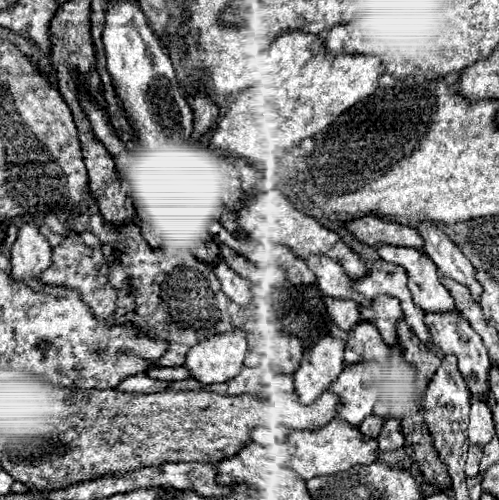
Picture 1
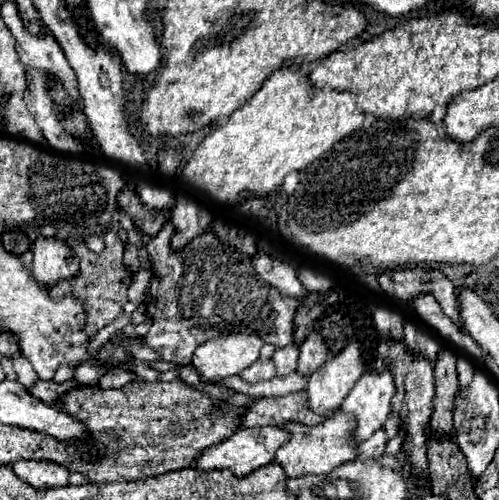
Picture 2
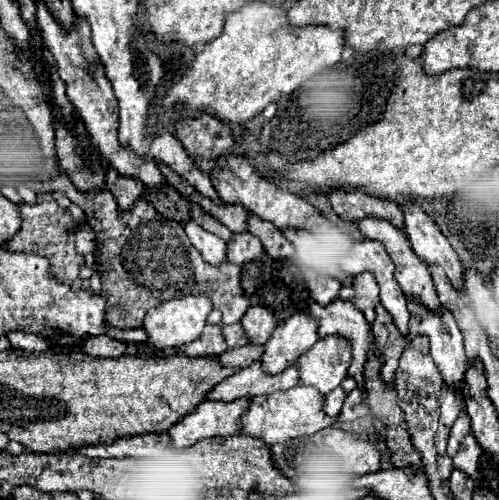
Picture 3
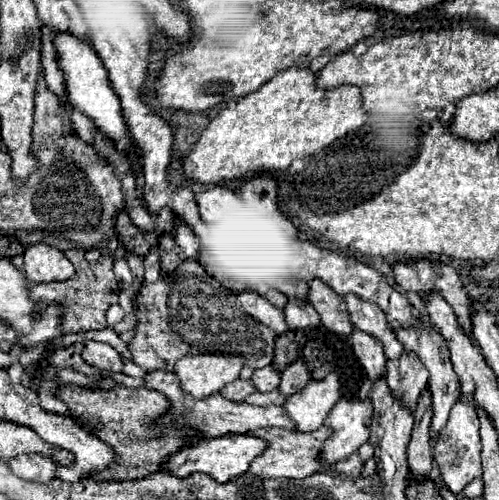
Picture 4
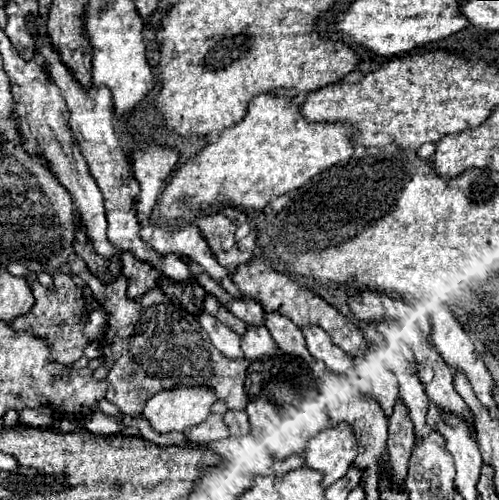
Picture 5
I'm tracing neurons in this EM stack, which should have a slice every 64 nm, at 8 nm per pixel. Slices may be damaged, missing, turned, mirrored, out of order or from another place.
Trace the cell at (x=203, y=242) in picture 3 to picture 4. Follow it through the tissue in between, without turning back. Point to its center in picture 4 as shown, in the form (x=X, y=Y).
(x=256, y=305)

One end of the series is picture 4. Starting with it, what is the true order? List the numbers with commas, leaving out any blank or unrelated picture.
4, 2, 5, 3, 1

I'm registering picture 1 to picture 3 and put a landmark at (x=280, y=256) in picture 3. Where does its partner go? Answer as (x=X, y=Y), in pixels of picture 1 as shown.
(x=305, y=289)

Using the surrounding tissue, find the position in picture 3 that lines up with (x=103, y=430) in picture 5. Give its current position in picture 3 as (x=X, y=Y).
(x=99, y=351)

